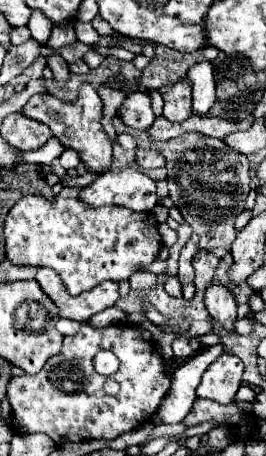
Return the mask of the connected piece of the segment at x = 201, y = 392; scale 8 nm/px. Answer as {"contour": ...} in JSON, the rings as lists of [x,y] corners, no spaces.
{"contour":[[[232,353],[220,355],[206,369],[202,383],[196,389],[196,397],[212,399],[220,405],[232,403],[238,387],[242,385],[242,371],[244,371],[244,365],[236,355]]]}

